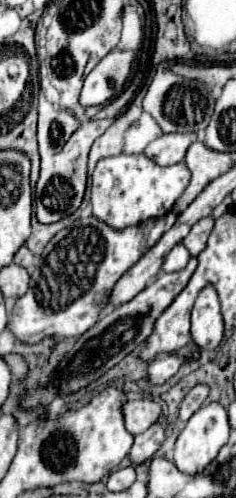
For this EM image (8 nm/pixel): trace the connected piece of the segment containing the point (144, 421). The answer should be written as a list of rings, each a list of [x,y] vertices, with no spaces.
[[[138,399],[138,401],[126,401],[124,405],[124,421],[126,429],[132,435],[138,435],[146,431],[150,425],[154,425],[162,415],[162,407],[152,399]]]

